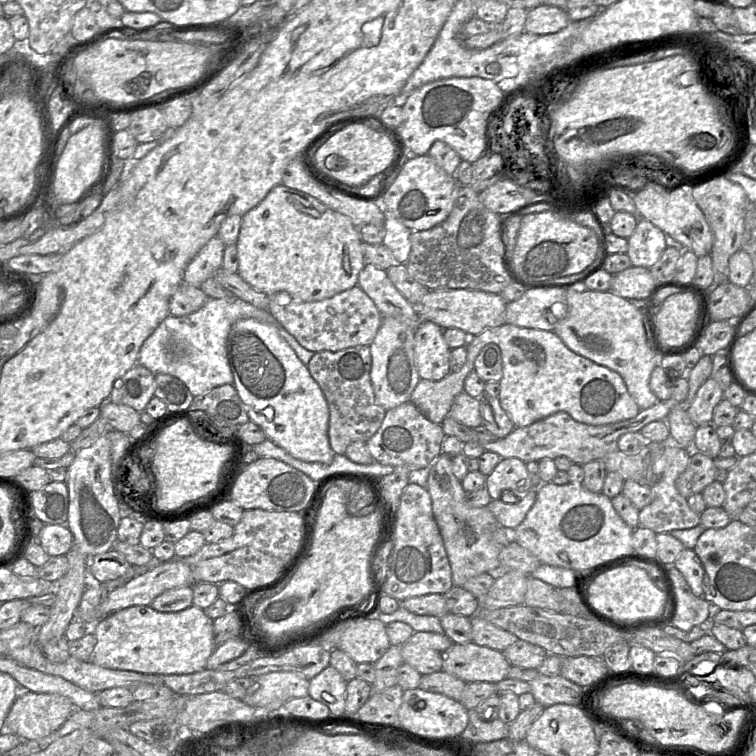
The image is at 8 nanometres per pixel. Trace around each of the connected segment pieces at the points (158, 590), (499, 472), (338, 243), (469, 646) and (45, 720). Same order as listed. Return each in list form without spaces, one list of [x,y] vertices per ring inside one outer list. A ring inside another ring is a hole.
[[[181,559],[161,562],[110,591],[98,606],[98,620],[130,606],[150,605],[166,590],[193,584],[191,569]]]
[[[503,458],[486,476],[485,487],[491,499],[500,499],[504,491],[524,496],[533,489],[526,464],[518,458]]]
[[[282,184],[273,187],[256,207],[242,216],[236,248],[238,253],[238,274],[246,283],[266,295],[285,291],[290,294],[293,300],[301,302],[321,301],[358,286],[358,275],[365,265],[359,229],[348,217],[330,209],[315,197]]]
[[[468,642],[452,643],[443,653],[442,671],[465,683],[498,683],[507,679],[511,665],[502,652]]]
[[[22,690],[7,714],[5,732],[12,732],[21,740],[41,739],[64,725],[74,710],[74,704],[67,697]]]

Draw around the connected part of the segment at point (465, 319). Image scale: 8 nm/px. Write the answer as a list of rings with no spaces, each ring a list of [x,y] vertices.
[[[438,289],[429,290],[415,306],[423,320],[431,321],[442,329],[461,329],[469,337],[474,337],[486,329],[505,324],[506,305],[500,294],[470,289]]]

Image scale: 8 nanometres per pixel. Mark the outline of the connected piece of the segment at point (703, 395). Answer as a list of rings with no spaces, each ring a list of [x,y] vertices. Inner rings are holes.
[[[711,377],[700,386],[692,403],[686,405],[686,412],[696,426],[712,423],[714,407],[723,399],[723,393],[722,387]]]

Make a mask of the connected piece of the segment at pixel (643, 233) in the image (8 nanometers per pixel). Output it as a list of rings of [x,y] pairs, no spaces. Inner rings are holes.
[[[644,218],[639,219],[633,234],[627,240],[627,255],[632,266],[650,269],[667,248],[665,233]]]

